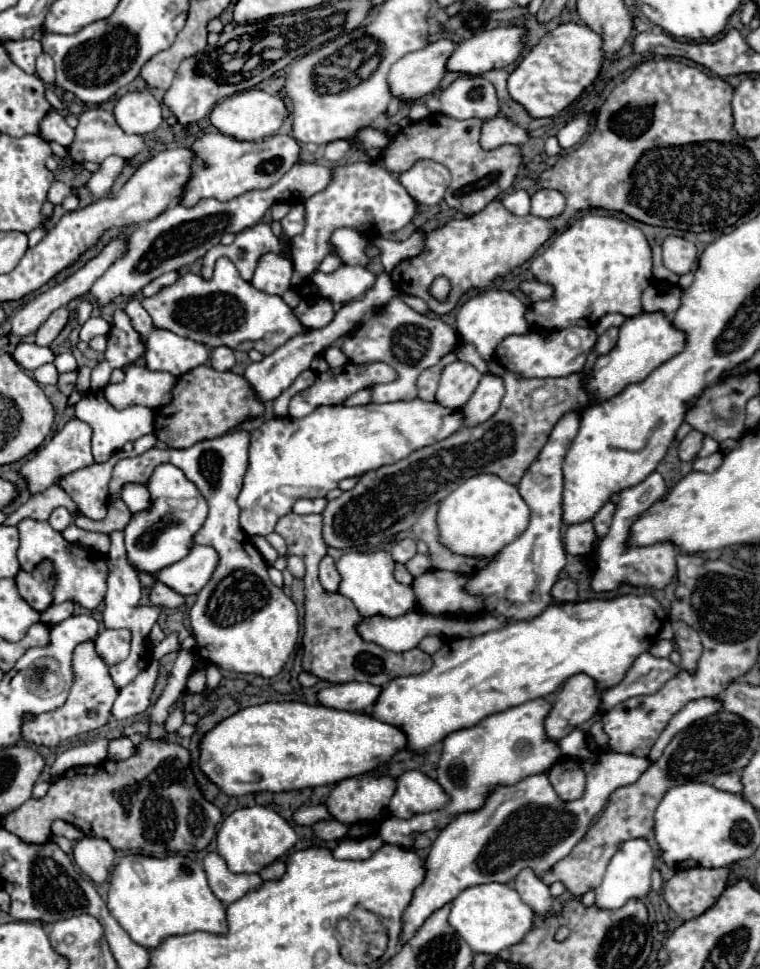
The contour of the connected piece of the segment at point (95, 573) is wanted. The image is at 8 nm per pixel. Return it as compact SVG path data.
M22 519L16 525L20 533L20 549L18 549L18 561L24 571L32 571L36 563L42 559L52 559L56 567L56 589L54 589L54 603L74 601L80 603L84 609L96 609L106 595L106 577L108 577L108 565L102 555L96 551L72 545L68 543L58 531L54 531L48 521L36 521L36 519Z

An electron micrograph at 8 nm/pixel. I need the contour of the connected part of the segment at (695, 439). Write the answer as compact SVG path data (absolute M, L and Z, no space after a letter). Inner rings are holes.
M692 429L692 431L686 435L686 439L680 443L680 447L678 447L680 459L682 459L682 461L692 461L692 459L696 457L696 453L700 451L700 447L702 447L702 439L704 439L704 435L702 435L700 431Z

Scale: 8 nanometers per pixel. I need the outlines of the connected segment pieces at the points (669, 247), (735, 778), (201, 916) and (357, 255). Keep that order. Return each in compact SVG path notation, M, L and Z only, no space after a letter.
M670 235L666 237L666 241L662 243L662 259L664 259L664 265L674 271L676 275L684 275L692 269L694 261L698 257L698 251L696 251L696 245L686 241L684 237L676 237L676 235Z
M728 773L728 775L718 775L712 783L712 787L728 793L740 793L740 773Z
M124 851L110 873L108 909L120 927L142 947L152 949L168 935L186 935L194 931L226 933L226 907L212 895L204 869L182 853L168 857L144 857Z
M346 229L346 233L334 233L330 237L330 245L334 247L334 255L340 257L344 265L368 265L366 257L366 237L362 237L356 229Z

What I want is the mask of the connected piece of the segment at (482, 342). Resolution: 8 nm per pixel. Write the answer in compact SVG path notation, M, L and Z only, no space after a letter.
M484 291L478 297L472 297L466 301L458 313L456 313L456 325L458 335L464 343L470 343L476 347L476 351L482 355L484 361L492 359L492 351L496 351L496 343L508 335L520 335L528 333L528 323L524 319L526 305L510 291Z

